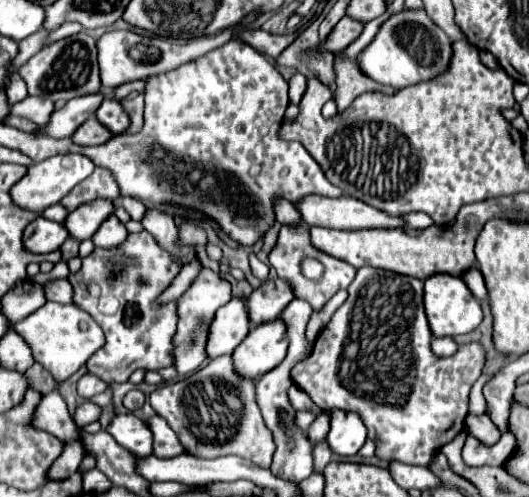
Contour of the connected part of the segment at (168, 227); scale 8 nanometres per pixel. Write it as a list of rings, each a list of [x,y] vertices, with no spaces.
[[[147,209],[143,219],[141,219],[141,225],[157,239],[157,243],[167,247],[169,253],[177,255],[181,259],[181,263],[187,263],[189,255],[195,253],[193,247],[183,247],[183,249],[175,247],[177,227],[175,227],[175,221],[173,221],[173,217],[169,213],[165,213],[161,209]]]

